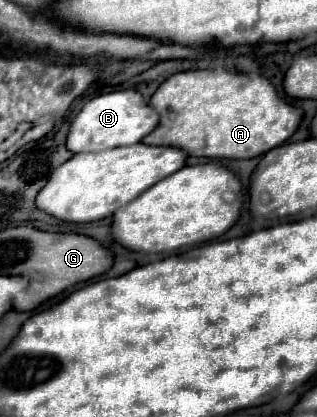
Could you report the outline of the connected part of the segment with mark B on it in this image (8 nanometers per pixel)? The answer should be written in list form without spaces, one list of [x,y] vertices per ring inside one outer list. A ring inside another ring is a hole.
[[[133,88],[115,90],[85,102],[77,118],[71,122],[71,130],[67,134],[67,148],[77,154],[77,152],[107,150],[117,146],[131,146],[135,142],[141,142],[143,136],[151,134],[155,124],[159,124],[159,112],[151,108],[149,98],[145,98],[141,92]]]

